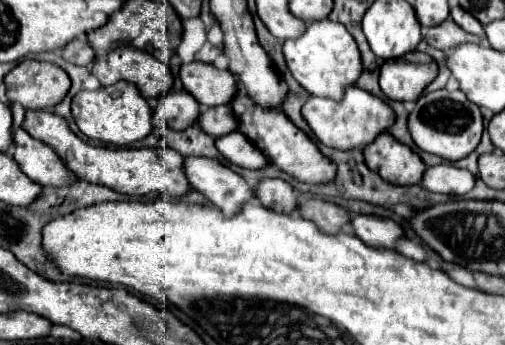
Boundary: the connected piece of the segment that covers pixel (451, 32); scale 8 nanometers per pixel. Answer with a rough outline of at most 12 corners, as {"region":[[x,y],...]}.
{"region":[[450,17],[426,31],[424,41],[436,49],[480,43]]}

